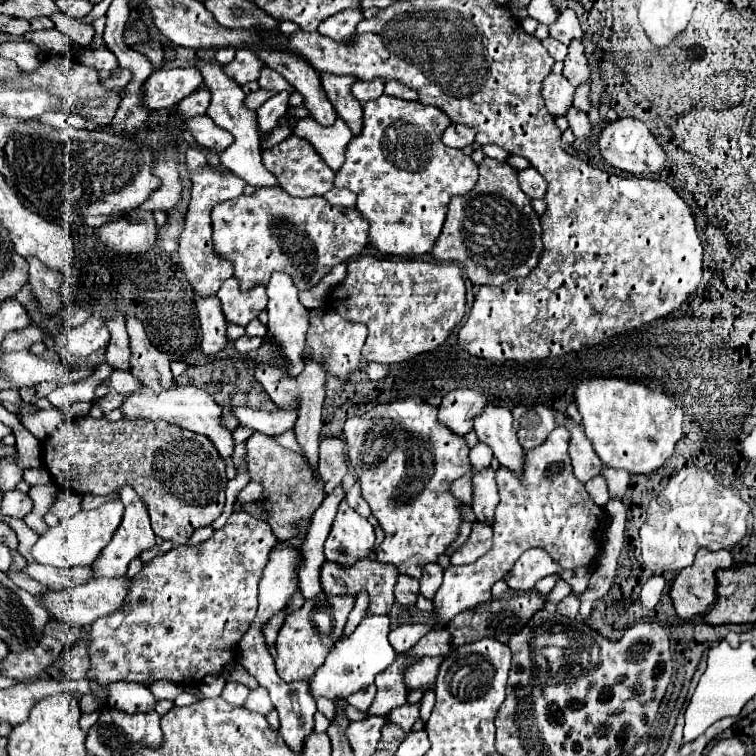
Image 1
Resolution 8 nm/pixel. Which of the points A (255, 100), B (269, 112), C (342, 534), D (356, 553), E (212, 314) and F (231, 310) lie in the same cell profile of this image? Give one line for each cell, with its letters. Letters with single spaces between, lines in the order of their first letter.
A
B
C D
E
F

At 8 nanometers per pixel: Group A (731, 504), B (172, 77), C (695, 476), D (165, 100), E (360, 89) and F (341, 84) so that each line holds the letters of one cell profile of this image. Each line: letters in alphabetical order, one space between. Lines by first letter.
A C
B D
E
F

